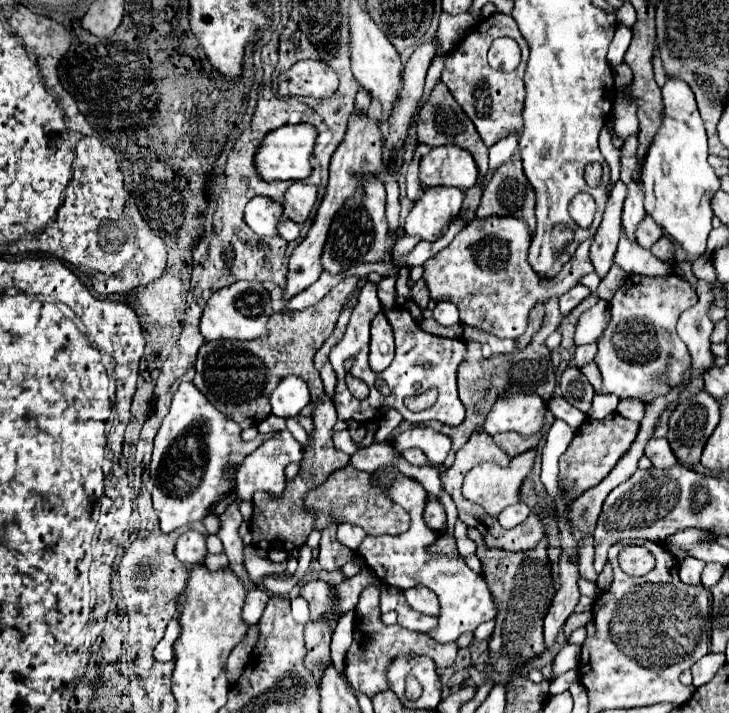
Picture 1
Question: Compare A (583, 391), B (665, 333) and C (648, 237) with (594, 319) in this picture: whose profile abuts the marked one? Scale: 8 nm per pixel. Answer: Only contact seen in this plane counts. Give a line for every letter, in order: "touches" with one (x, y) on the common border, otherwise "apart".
A: apart
B: touches (607, 323)
C: apart

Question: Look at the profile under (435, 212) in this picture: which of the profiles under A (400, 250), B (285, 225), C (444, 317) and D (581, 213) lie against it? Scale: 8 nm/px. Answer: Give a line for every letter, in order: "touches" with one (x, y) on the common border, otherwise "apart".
A: touches (412, 235)
B: apart
C: apart
D: apart

